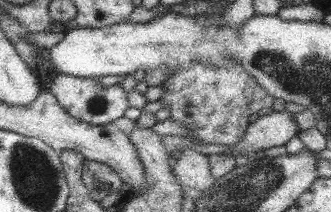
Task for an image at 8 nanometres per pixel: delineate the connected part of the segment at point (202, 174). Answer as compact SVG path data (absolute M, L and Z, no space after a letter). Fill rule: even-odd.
M189 147L181 148L180 159L172 161L171 172L182 187L204 191L215 182L207 156Z

